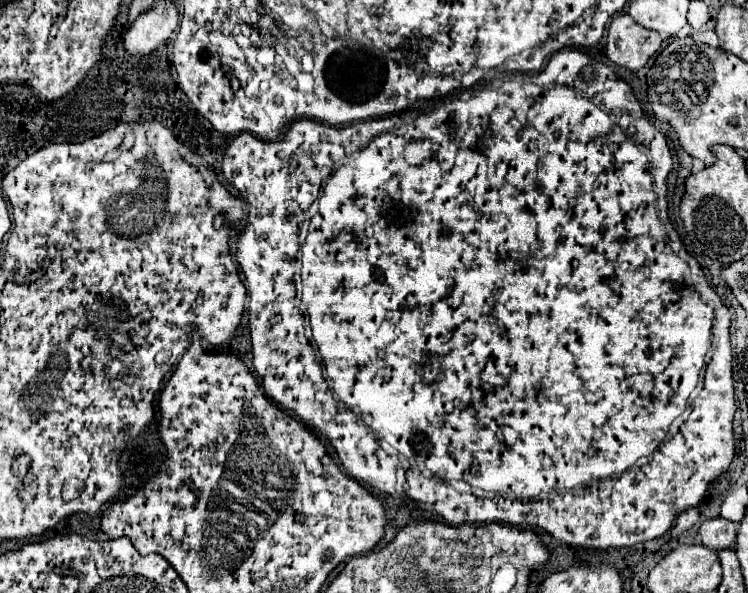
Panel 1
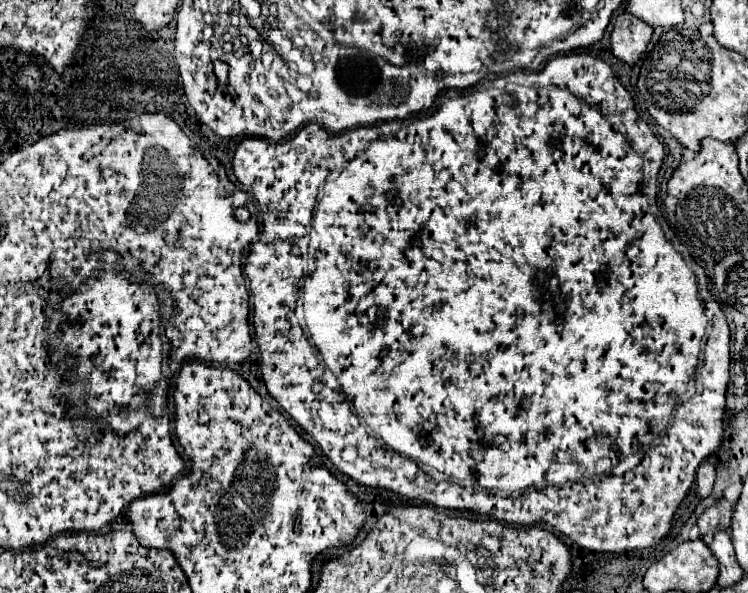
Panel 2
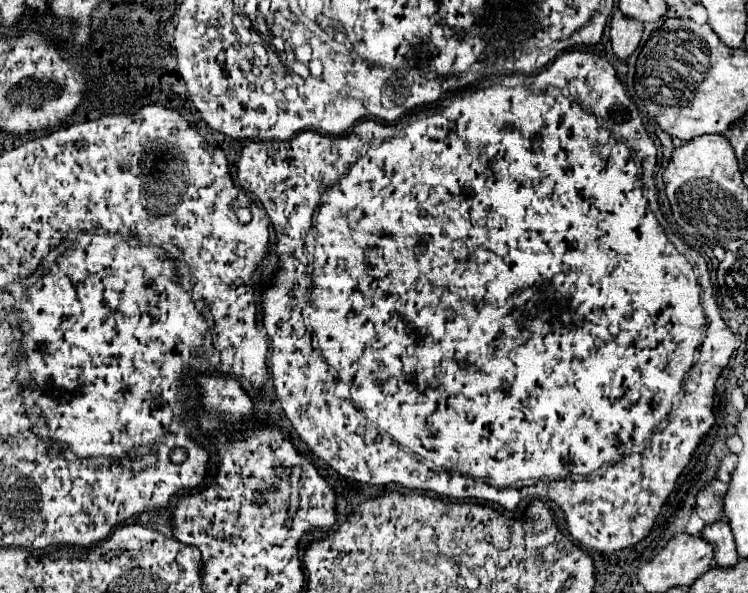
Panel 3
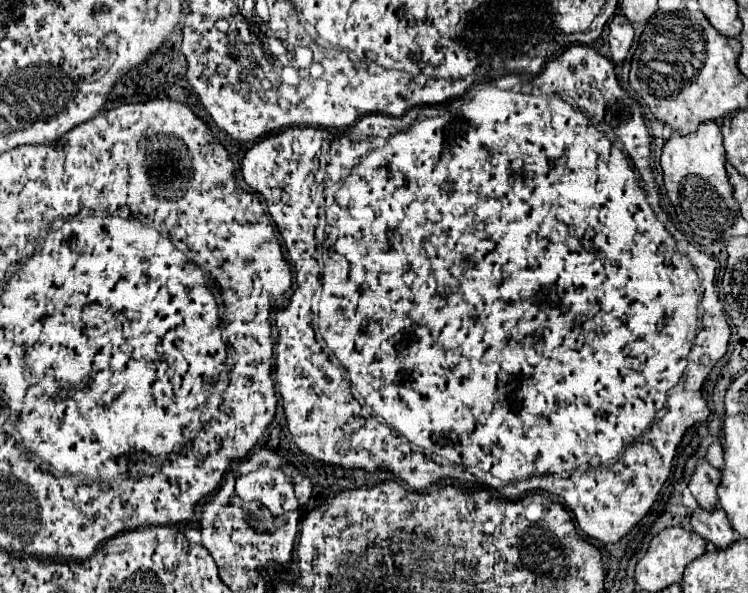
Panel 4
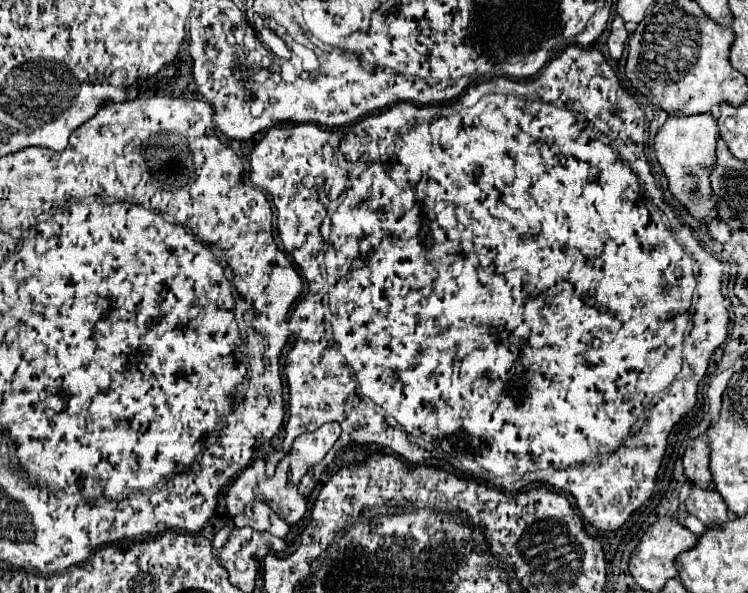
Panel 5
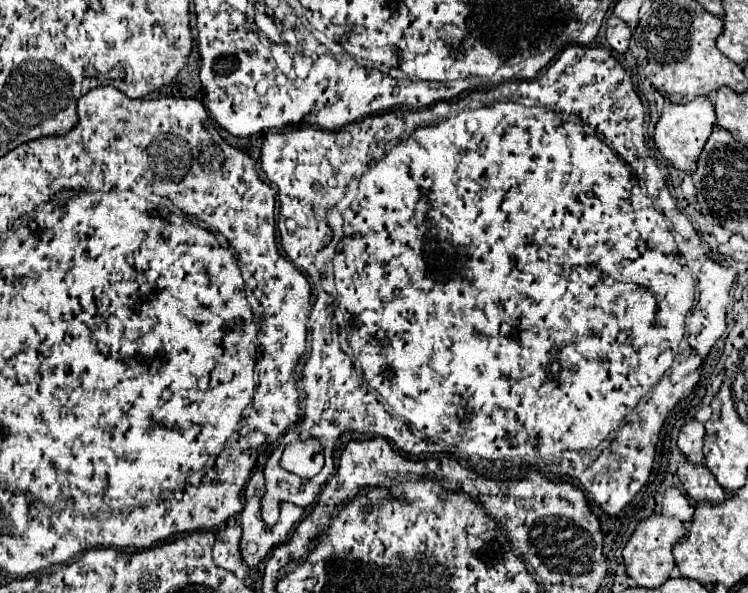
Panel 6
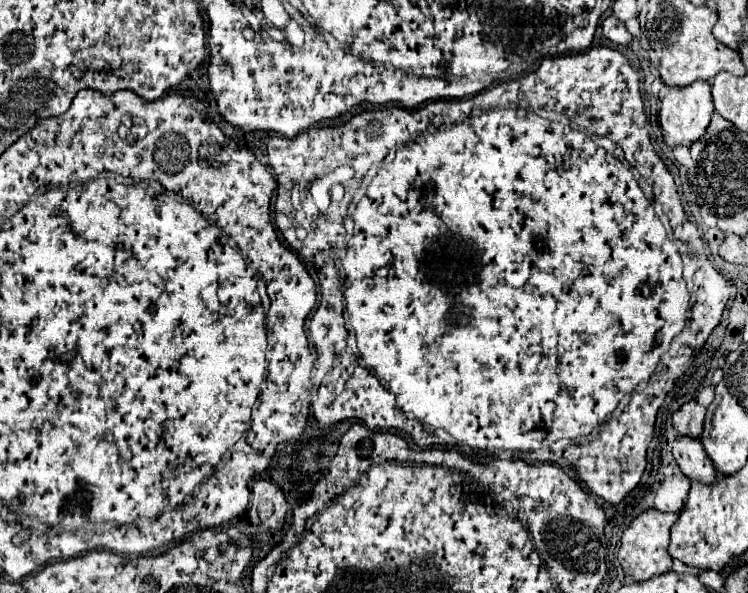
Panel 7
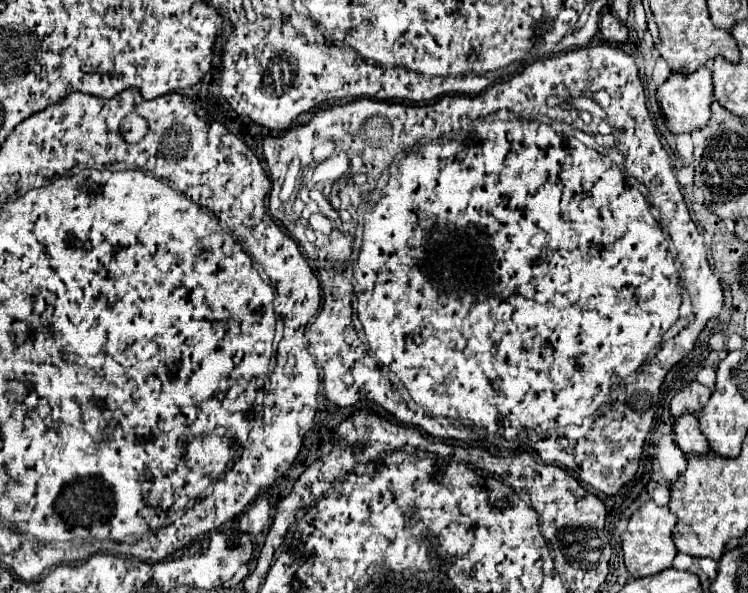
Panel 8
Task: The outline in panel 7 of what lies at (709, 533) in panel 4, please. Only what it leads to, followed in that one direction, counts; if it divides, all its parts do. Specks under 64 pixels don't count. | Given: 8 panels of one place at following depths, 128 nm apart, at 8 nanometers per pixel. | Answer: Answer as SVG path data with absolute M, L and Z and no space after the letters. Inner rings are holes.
M678 436L674 440L674 458L680 466L680 470L690 478L690 480L700 480L700 482L714 482L716 480L716 468L706 454L702 440L692 438L692 436Z

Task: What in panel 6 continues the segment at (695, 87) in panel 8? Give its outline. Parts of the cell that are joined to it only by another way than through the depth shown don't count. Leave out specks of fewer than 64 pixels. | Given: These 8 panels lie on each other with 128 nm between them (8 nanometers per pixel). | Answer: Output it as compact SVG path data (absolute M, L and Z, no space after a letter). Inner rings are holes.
M698 96L688 104L672 104L670 100L664 100L664 110L662 110L662 116L660 116L660 120L656 124L656 132L654 132L656 148L678 170L692 174L696 170L696 160L702 152L702 146L706 144L714 124L716 124L716 112L714 112L714 104L708 96Z

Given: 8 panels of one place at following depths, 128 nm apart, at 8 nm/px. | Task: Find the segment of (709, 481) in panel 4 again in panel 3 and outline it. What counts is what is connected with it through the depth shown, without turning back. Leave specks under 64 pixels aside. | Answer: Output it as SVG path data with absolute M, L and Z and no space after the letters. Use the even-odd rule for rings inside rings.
M712 480L696 494L696 512L706 522L712 524L716 520L724 518L724 488L726 484L720 480Z

